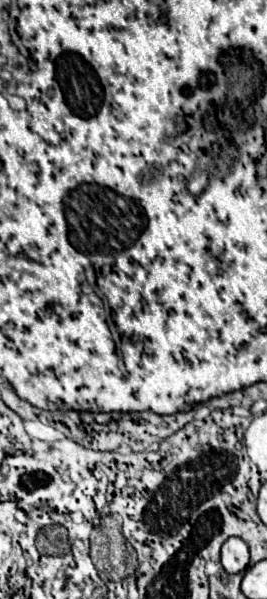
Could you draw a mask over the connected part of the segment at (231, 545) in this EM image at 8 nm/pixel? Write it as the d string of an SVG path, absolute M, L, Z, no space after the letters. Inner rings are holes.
M229 538L221 546L221 564L225 572L229 574L239 574L247 568L249 564L249 548L241 538Z

